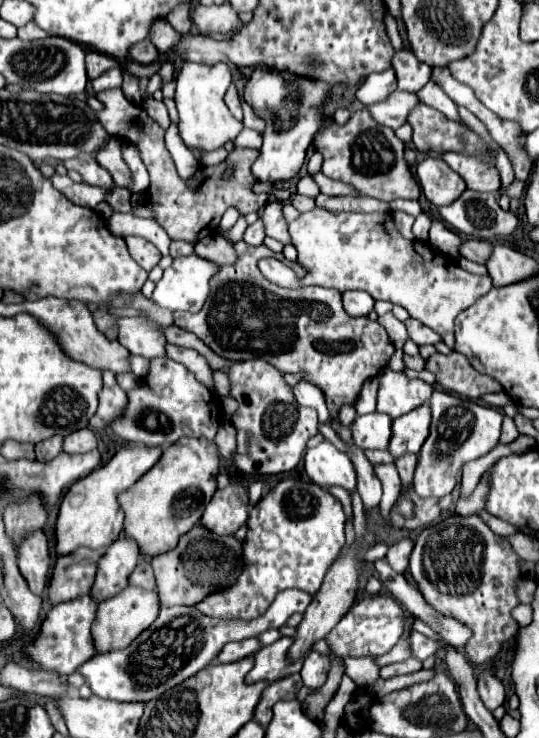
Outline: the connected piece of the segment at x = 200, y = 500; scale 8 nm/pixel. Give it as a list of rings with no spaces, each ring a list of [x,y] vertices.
[[[187,438],[167,446],[163,460],[145,472],[129,490],[119,494],[119,504],[125,512],[125,534],[139,540],[143,554],[155,556],[159,552],[175,548],[179,536],[189,532],[203,516],[205,506],[211,502],[217,482],[213,478],[219,472],[219,452],[213,440]]]

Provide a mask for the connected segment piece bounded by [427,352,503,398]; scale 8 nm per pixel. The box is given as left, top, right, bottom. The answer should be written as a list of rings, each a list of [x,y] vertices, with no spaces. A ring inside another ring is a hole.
[[[435,352],[427,360],[427,370],[437,376],[437,384],[441,384],[445,390],[457,392],[467,398],[479,398],[487,392],[501,392],[501,384],[493,380],[487,374],[477,372],[465,356],[459,352],[451,354],[439,354]]]

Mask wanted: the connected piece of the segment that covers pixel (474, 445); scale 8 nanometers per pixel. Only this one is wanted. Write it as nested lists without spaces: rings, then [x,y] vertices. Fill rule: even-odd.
[[[439,388],[433,390],[429,406],[431,406],[433,420],[431,420],[429,436],[417,458],[413,490],[421,498],[429,498],[429,496],[443,498],[451,494],[453,488],[457,486],[457,474],[461,474],[465,462],[487,454],[497,444],[503,416],[495,408],[481,406],[473,400],[449,394]]]

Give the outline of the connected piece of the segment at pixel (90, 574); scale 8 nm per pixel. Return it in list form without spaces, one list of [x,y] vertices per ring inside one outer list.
[[[77,548],[71,554],[59,556],[49,586],[51,602],[67,602],[83,592],[91,592],[99,558],[101,552],[91,548]]]

